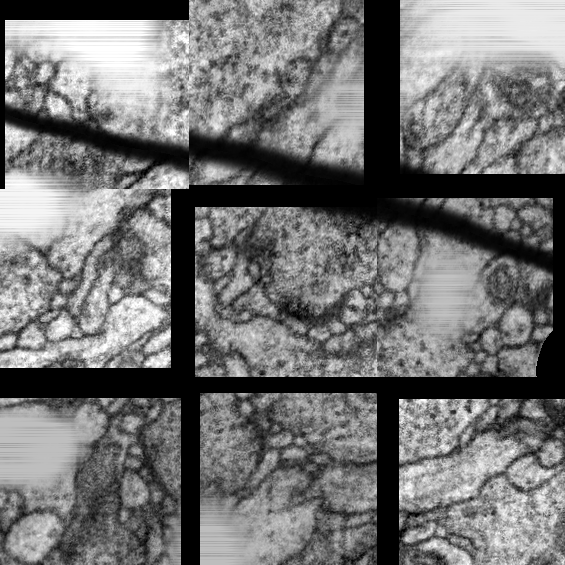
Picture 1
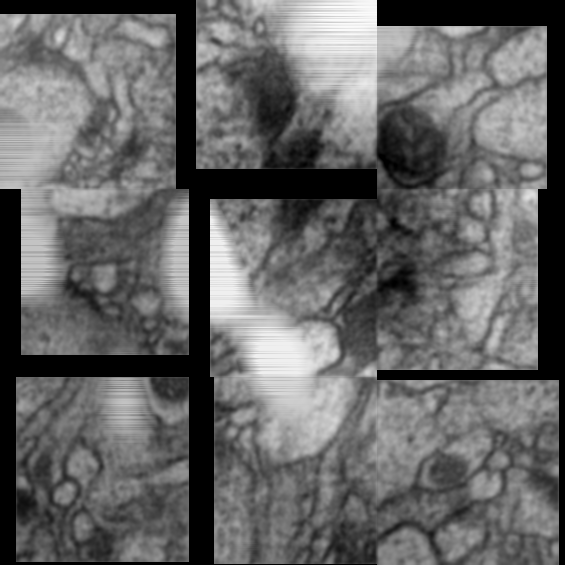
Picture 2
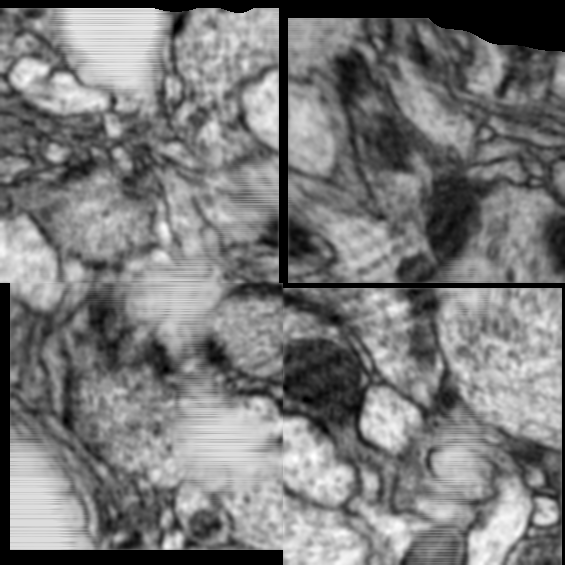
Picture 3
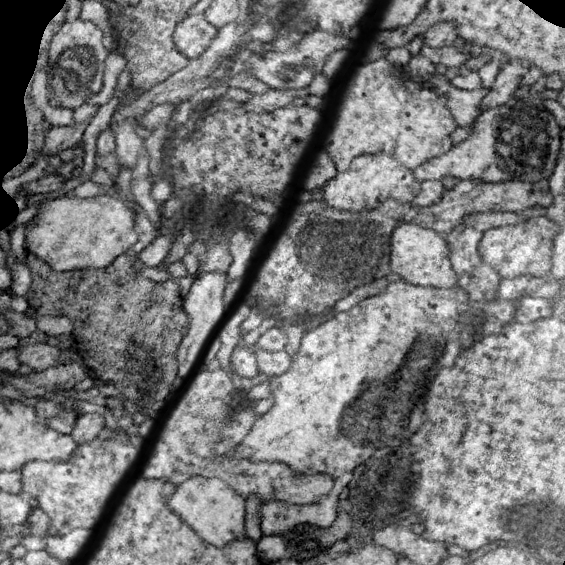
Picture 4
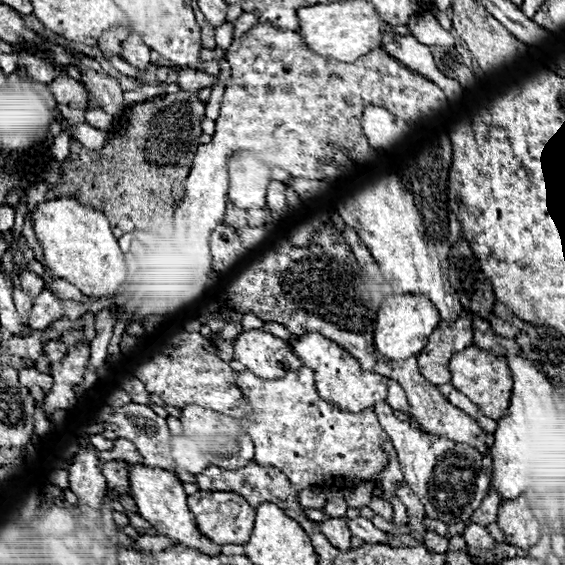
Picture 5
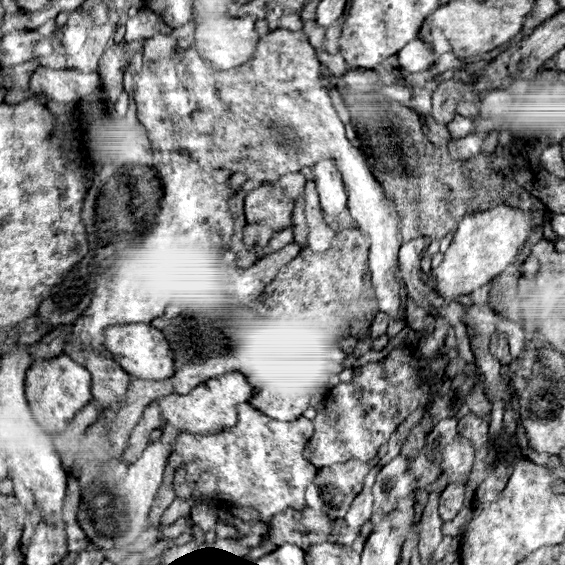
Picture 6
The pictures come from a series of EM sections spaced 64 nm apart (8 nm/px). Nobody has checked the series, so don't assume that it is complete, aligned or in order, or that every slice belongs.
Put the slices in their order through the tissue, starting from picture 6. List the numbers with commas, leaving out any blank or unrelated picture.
6, 5, 4, 3, 2, 1

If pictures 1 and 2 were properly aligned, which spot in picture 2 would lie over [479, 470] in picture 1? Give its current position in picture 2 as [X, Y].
[80, 422]

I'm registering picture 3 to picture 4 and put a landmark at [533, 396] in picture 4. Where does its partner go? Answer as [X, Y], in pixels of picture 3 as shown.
[517, 380]

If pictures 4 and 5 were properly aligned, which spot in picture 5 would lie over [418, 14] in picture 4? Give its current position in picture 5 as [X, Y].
[313, 548]

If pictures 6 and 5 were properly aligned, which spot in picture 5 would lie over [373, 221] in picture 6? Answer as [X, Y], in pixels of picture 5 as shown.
[198, 214]

